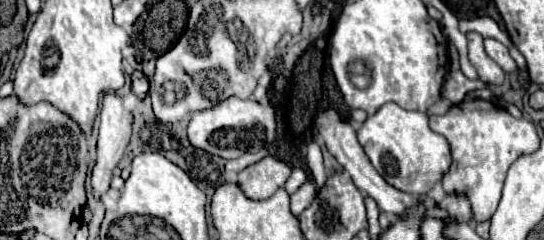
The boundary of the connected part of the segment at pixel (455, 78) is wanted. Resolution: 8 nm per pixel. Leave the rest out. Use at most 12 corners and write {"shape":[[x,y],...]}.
{"shape":[[449,72],[441,96],[459,104],[467,92],[485,88],[481,80]]}

